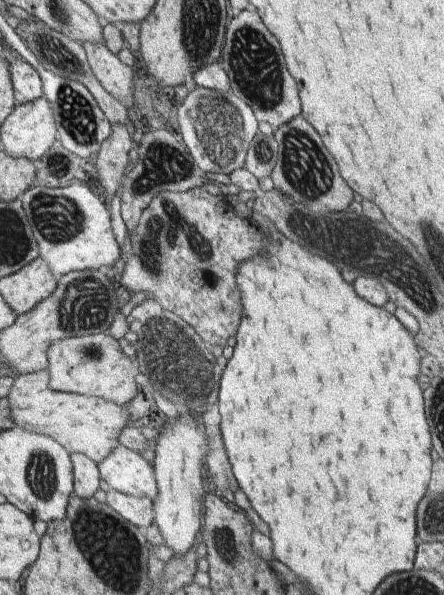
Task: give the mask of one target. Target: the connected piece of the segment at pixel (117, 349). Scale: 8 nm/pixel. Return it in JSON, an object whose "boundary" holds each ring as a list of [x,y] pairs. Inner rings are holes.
{"boundary":[[[99,333],[88,337],[61,339],[52,343],[48,349],[48,385],[56,391],[101,397],[106,401],[126,406],[138,393],[134,377],[139,370],[132,362],[121,348],[119,340],[110,334]]]}

